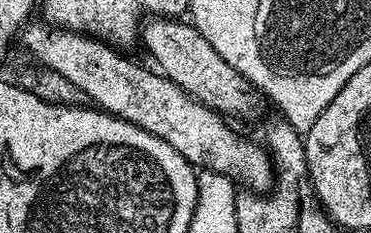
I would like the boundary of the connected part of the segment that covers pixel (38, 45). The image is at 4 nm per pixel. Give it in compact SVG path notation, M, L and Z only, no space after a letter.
M48 22L33 23L26 23L19 36L19 40L25 43L26 50L33 55L30 57L36 63L42 64L44 68L55 70L55 74L63 74L63 78L69 79L74 86L79 86L79 90L83 90L86 101L92 102L103 112L110 112L112 116L117 116L120 120L131 122L163 138L163 142L175 146L175 150L179 150L179 154L183 154L183 158L187 158L189 163L198 169L206 168L209 172L230 176L231 179L238 180L238 182L233 182L256 192L266 193L272 189L275 173L268 151L256 139L253 141L240 136L229 125L232 123L220 112L215 112L205 104L200 104L179 86L175 86L175 82L158 74L152 67L144 68L143 65L128 60L125 57L128 55L124 51L114 48L112 44L106 44L104 40L98 40L95 36L87 36L83 32L72 32L70 28L55 28Z

